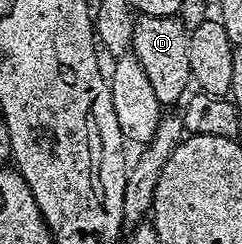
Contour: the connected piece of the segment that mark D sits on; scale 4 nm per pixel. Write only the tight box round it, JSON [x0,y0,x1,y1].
[131,16,192,107]

